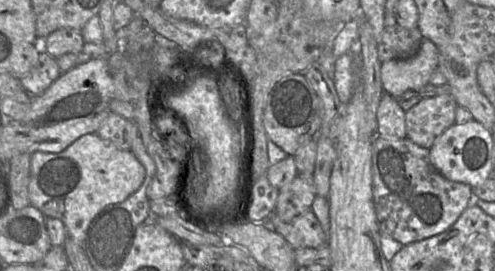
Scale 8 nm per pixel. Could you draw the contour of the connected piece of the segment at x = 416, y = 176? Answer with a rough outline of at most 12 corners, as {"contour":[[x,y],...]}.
{"contour":[[375,137],[380,234],[403,246],[438,235],[472,203],[429,149]]}

